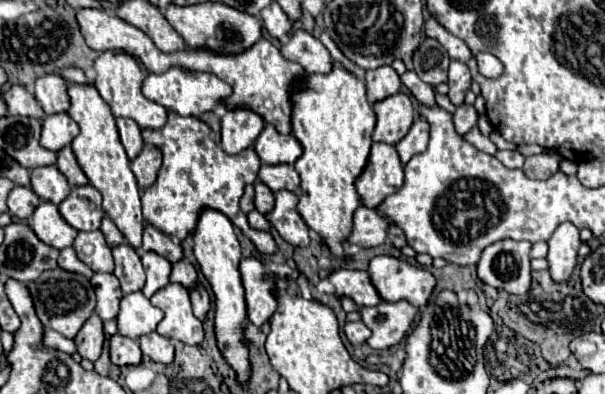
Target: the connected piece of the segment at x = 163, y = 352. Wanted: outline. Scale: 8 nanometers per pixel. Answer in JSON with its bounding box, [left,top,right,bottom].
[139,331,173,363]

